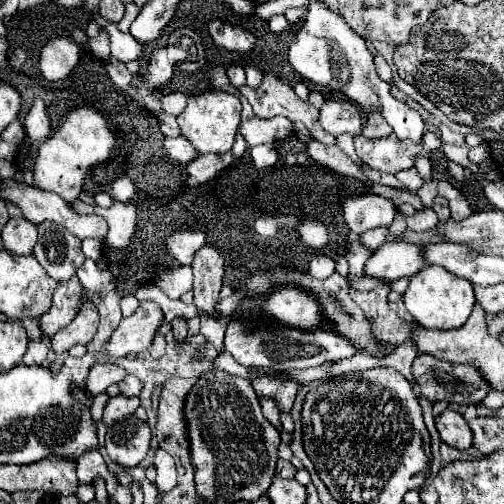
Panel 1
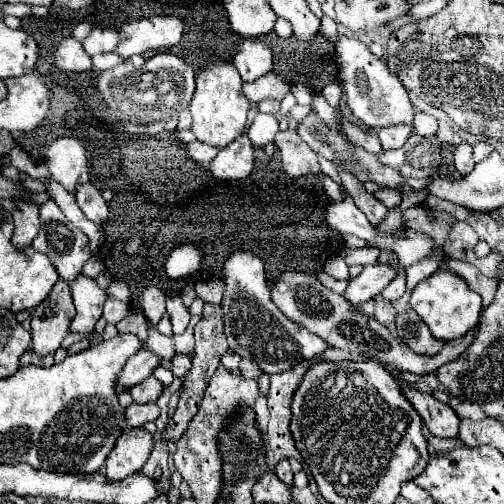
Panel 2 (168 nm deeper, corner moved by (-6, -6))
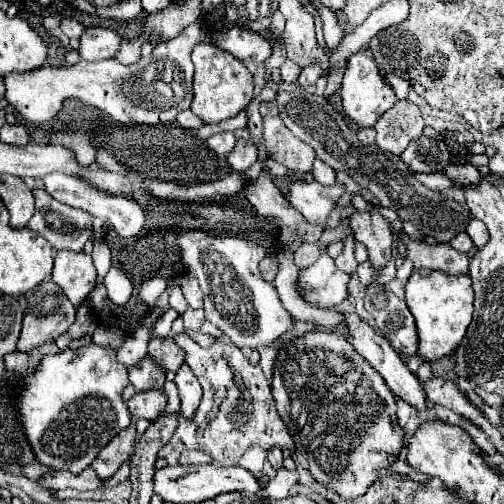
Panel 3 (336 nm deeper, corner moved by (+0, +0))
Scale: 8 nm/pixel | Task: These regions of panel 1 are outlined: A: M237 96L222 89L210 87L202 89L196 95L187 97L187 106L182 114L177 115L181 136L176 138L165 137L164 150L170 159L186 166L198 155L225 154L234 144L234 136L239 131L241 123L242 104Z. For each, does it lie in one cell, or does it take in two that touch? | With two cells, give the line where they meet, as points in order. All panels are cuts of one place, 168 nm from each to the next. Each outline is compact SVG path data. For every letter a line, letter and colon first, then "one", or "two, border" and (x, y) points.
A: two, border (181, 135), (190, 142), (198, 154)

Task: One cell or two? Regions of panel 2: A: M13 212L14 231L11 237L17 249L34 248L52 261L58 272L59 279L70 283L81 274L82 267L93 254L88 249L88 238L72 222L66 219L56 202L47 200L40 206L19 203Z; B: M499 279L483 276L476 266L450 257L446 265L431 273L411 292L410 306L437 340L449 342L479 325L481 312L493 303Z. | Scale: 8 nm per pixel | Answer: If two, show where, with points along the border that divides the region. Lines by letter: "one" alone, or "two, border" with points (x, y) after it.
A: two, border (39, 206), (39, 230), (31, 241), (31, 246)
B: two, border (446, 265), (449, 270), (459, 275), (479, 295), (483, 308)

